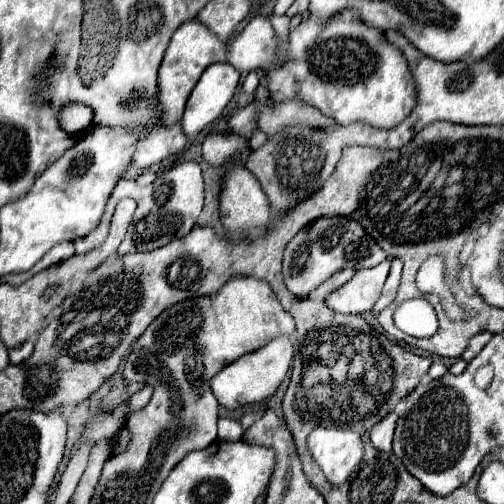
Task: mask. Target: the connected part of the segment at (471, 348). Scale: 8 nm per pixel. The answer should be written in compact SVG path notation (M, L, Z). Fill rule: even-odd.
M483 331L478 333L478 335L474 335L470 341L468 341L468 347L464 349L464 353L462 353L462 359L468 363L470 359L474 359L480 351L482 351L482 347L490 341L492 338L492 333L490 331Z

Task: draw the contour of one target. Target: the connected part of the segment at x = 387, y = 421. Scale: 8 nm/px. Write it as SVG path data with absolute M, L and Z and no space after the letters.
M390 413L390 415L386 415L378 423L378 427L372 429L372 433L374 433L374 447L376 449L380 449L380 451L392 451L392 437L394 437L396 421L398 421L398 415Z

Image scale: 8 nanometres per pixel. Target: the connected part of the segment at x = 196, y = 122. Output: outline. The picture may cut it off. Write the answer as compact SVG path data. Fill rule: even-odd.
M212 63L202 73L182 115L182 129L186 135L200 133L220 117L238 87L238 79L240 73L234 71L230 63Z

